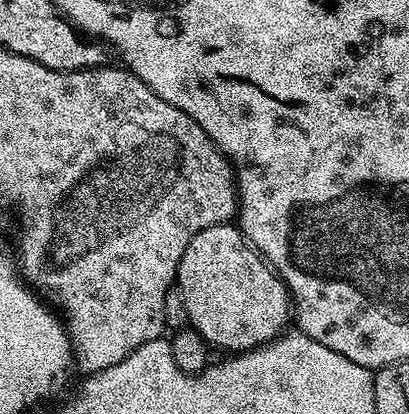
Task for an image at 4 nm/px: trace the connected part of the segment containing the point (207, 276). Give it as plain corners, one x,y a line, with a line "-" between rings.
225,224
206,228
198,232
186,244
182,260
176,269
174,285
182,292
182,301
186,303
188,326
204,338
209,347
217,346
224,352
243,352
253,350
255,346
264,346
285,333
287,322
294,307
284,281
276,275
268,261
244,239
244,233
235,225

